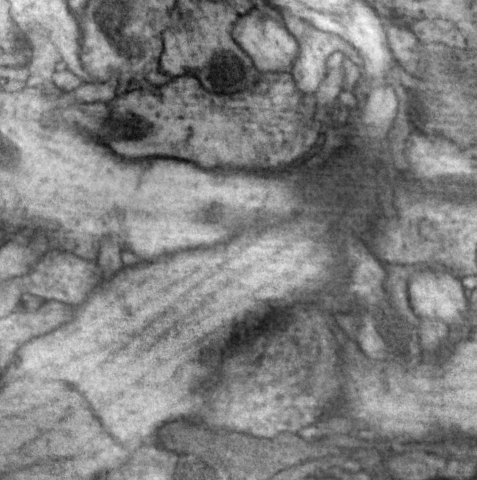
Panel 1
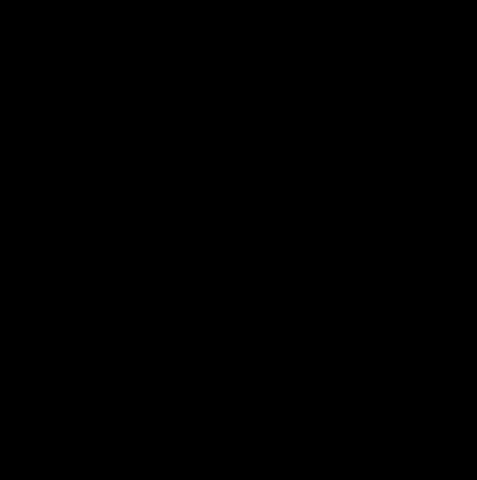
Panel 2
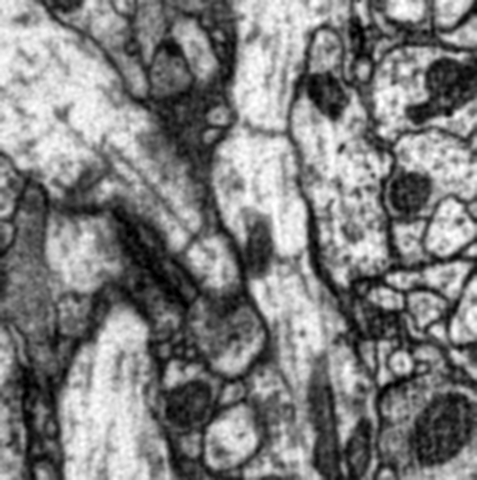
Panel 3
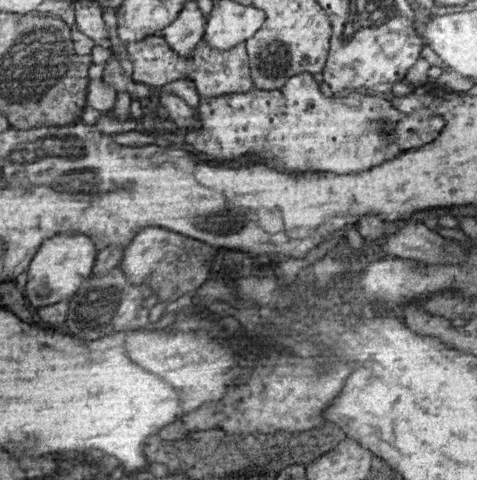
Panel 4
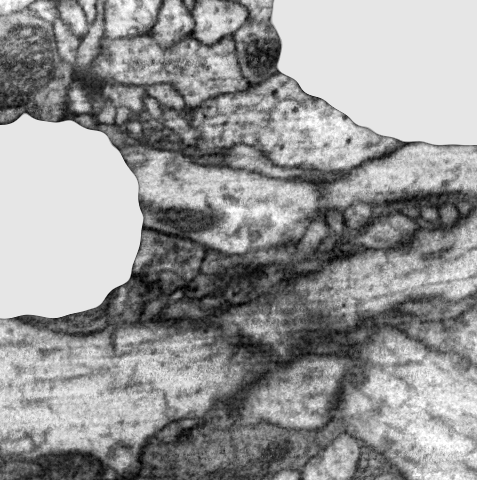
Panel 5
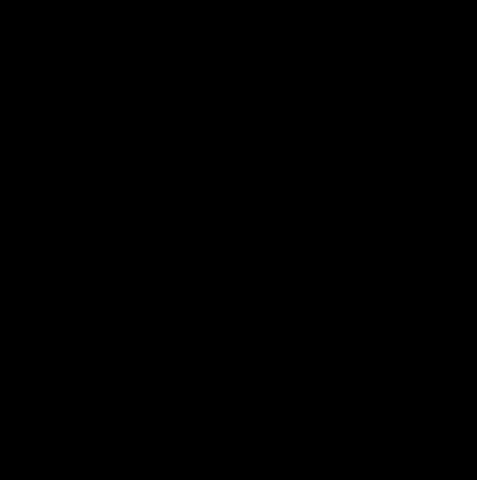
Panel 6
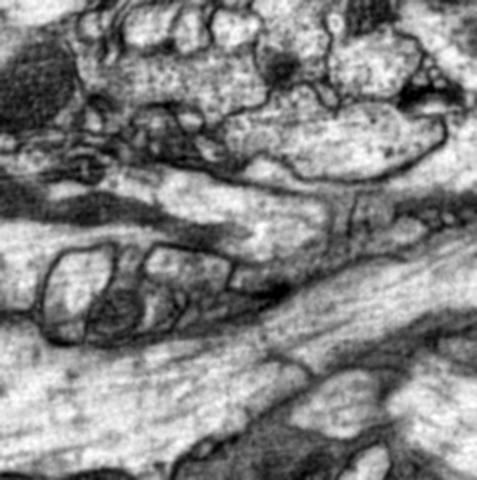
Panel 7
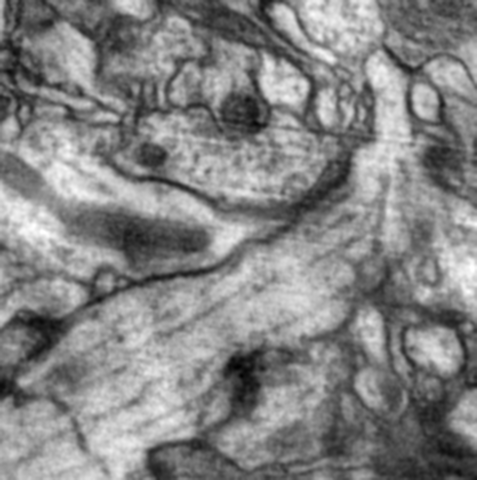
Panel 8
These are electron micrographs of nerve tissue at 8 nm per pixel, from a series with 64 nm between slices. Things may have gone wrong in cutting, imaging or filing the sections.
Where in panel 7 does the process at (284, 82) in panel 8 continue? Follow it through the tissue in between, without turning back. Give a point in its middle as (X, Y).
(231, 27)

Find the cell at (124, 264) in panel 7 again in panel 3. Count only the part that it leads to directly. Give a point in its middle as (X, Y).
(235, 389)

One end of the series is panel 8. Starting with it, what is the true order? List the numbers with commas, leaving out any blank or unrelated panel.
8, 1, 3, 4, 5, 7

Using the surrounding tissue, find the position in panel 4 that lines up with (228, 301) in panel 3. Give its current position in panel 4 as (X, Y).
(192, 259)

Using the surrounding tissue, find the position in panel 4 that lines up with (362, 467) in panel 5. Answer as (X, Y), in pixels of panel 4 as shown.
(370, 470)

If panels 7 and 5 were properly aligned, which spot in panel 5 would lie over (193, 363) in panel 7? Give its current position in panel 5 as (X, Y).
(164, 346)

